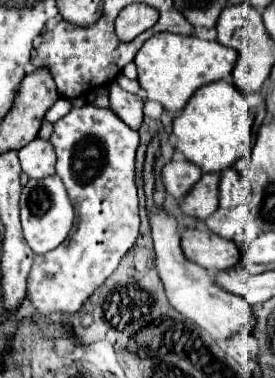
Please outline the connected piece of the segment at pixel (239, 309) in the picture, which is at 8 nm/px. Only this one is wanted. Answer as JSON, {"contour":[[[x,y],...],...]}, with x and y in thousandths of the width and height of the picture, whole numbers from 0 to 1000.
{"contour":[[[564,542],[542,558],[542,590],[556,611],[564,669],[571,669],[571,712],[578,712],[578,728],[593,733],[615,802],[651,828],[665,828],[665,839],[738,865],[782,902],[818,902],[869,881],[913,886],[935,860],[913,812],[898,807],[884,786],[855,786],[847,775],[811,775],[811,765],[782,765],[782,743],[767,743],[767,722],[673,685],[651,653],[658,622],[651,622],[636,574],[615,569],[585,542]]]}

